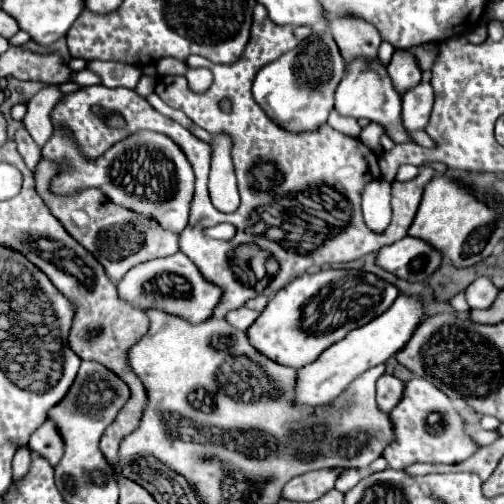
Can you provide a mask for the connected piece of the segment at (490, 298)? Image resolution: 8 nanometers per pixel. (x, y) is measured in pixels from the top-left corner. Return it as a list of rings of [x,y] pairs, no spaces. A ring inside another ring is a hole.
[[[480,276],[466,288],[466,300],[470,308],[488,308],[498,296],[498,288],[488,276]]]

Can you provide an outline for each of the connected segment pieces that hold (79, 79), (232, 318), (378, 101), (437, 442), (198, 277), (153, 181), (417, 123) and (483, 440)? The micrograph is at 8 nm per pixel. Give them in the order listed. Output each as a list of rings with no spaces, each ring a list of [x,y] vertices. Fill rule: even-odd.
[[[80,70],[80,72],[74,72],[74,74],[72,74],[72,80],[74,80],[76,84],[80,84],[80,86],[96,86],[96,84],[102,82],[100,76],[98,76],[96,72],[92,72],[92,70]]]
[[[242,306],[242,308],[230,310],[230,312],[226,314],[226,320],[228,320],[228,322],[234,326],[234,328],[248,330],[248,328],[252,326],[252,322],[254,322],[258,316],[260,316],[260,312],[256,312],[256,310],[250,310],[250,308]]]
[[[376,56],[374,60],[366,58],[356,58],[346,66],[344,78],[340,86],[336,88],[336,106],[334,106],[342,116],[352,116],[352,118],[368,118],[372,122],[378,122],[386,126],[388,136],[394,142],[410,142],[406,130],[400,128],[400,94],[396,94],[392,86],[392,78],[388,76],[386,66],[380,62]]]
[[[412,378],[404,384],[400,402],[392,408],[390,418],[396,428],[396,440],[386,448],[386,460],[392,468],[406,468],[412,462],[446,462],[458,464],[472,456],[480,446],[464,432],[464,418],[450,408],[450,400],[424,378]],[[440,420],[444,426],[440,430]]]
[[[182,252],[148,260],[146,264],[138,264],[136,268],[128,270],[126,276],[118,282],[118,292],[126,302],[138,308],[160,308],[164,312],[172,312],[174,316],[184,316],[192,322],[208,320],[222,298],[222,288],[208,282],[196,264]]]
[[[58,128],[54,130],[52,138],[42,146],[42,156],[66,164],[66,172],[52,180],[52,188],[56,188],[56,192],[60,194],[76,192],[82,188],[100,188],[112,202],[124,208],[132,208],[134,212],[140,212],[144,216],[156,218],[162,228],[182,232],[188,224],[190,202],[194,196],[194,172],[180,146],[164,134],[138,130],[128,138],[116,142],[102,156],[88,160],[80,152],[80,148],[76,148],[72,134]]]
[[[418,82],[414,88],[406,90],[402,94],[402,118],[404,128],[412,130],[424,130],[424,124],[430,118],[434,102],[434,92],[430,82]]]
[[[474,430],[474,432],[470,432],[470,436],[474,436],[474,440],[476,440],[478,444],[482,444],[482,446],[492,444],[496,438],[500,438],[496,430],[492,430],[492,432],[490,432],[490,430]]]

